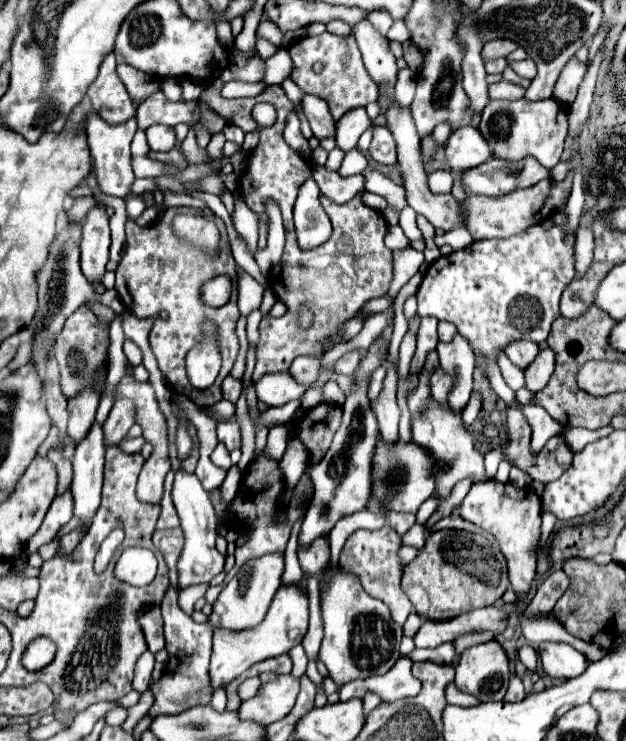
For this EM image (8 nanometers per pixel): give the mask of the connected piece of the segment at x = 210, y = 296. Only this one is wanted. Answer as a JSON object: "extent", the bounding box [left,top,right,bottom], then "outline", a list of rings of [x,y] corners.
{"extent":[202,275,232,307],"outline":[[[222,275],[222,277],[216,277],[212,281],[208,281],[202,289],[202,299],[206,305],[212,305],[212,307],[222,307],[228,303],[230,299],[230,291],[232,291],[232,281],[230,277]]]}

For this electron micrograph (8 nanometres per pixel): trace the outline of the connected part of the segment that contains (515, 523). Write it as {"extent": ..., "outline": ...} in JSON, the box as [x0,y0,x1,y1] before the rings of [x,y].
{"extent":[460,479,540,601],"outline":[[[496,479],[480,481],[472,485],[470,493],[460,503],[460,515],[480,525],[500,541],[500,549],[508,561],[510,585],[516,591],[518,601],[524,601],[528,597],[532,581],[536,579],[536,559],[532,555],[532,549],[540,537],[540,497],[530,487],[516,487],[512,483],[500,483]]]}

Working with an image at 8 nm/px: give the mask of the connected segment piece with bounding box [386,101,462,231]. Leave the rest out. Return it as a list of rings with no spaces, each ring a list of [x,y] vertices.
[[[392,101],[388,113],[388,129],[392,131],[394,139],[396,139],[396,147],[398,147],[398,167],[400,167],[400,173],[402,173],[402,179],[404,179],[404,189],[406,189],[406,197],[408,197],[408,205],[418,213],[418,215],[424,215],[436,229],[442,229],[442,231],[450,231],[454,227],[460,227],[462,221],[458,217],[458,203],[454,201],[452,195],[432,195],[430,189],[428,189],[428,183],[426,183],[426,173],[424,173],[424,165],[422,165],[422,155],[420,155],[420,135],[416,133],[416,127],[414,127],[414,121],[412,121],[412,115],[410,115],[410,109],[398,109],[396,103]]]

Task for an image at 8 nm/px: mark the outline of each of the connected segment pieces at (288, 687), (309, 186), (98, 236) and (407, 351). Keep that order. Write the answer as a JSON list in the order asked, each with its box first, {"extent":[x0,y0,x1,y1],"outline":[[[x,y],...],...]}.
[{"extent":[238,675,300,725],"outline":[[[278,675],[276,681],[262,685],[256,697],[242,701],[238,711],[240,719],[254,721],[260,725],[270,725],[286,717],[296,703],[298,687],[300,679],[294,679],[292,675]]]},{"extent":[294,178,332,249],"outline":[[[309,178],[302,187],[300,187],[300,195],[296,199],[296,205],[294,205],[294,225],[296,225],[296,237],[298,237],[298,245],[300,249],[316,249],[320,247],[322,243],[326,243],[332,235],[332,225],[330,225],[330,219],[326,215],[326,211],[322,209],[320,201],[320,189],[313,178]]]},{"extent":[82,203,110,283],"outline":[[[100,203],[98,209],[88,211],[86,223],[82,227],[82,273],[90,283],[102,283],[108,263],[108,247],[110,247],[110,227],[106,207]]]},{"extent":[398,332,417,378],"outline":[[[411,332],[409,340],[403,340],[402,345],[399,348],[399,366],[398,376],[399,378],[405,378],[409,375],[410,363],[413,358],[417,346],[417,338]]]}]

